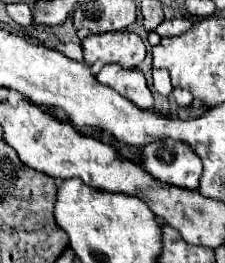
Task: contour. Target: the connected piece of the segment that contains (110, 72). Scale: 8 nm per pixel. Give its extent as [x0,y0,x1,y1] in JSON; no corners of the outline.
[98,64,154,110]

